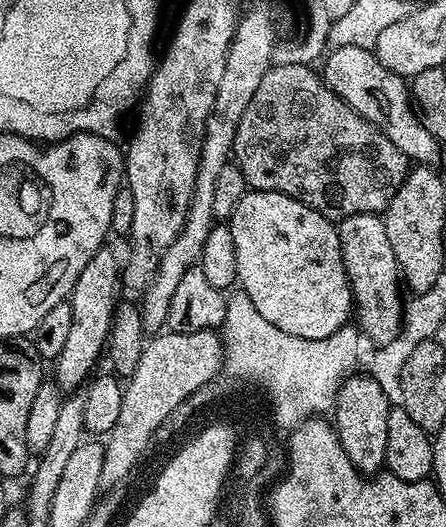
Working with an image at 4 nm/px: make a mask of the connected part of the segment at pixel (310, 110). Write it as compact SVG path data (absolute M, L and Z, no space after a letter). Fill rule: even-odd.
M271 64L264 79L260 79L260 87L256 87L256 93L252 95L252 103L248 103L248 111L244 111L244 116L240 119L240 127L236 127L232 161L233 164L240 167L250 189L276 191L294 197L305 205L312 206L320 215L331 219L343 219L357 213L381 214L389 207L392 195L396 195L400 183L404 183L408 172L408 158L402 154L400 147L396 147L392 139L388 139L388 135L384 135L375 125L368 123L368 119L364 119L352 107L348 107L345 99L330 90L321 76L309 65L278 66Z

